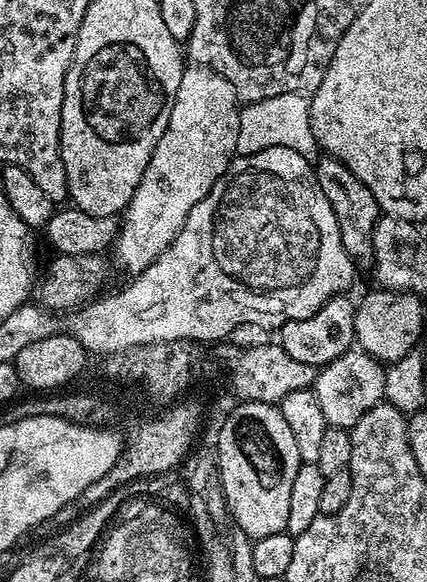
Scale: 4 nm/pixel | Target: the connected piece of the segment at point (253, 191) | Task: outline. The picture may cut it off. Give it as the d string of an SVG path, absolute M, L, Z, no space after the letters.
M268 147L264 151L233 157L228 170L217 180L214 188L210 188L210 192L201 202L194 204L190 216L186 216L186 224L182 224L178 236L169 244L166 252L162 252L160 259L150 264L150 268L146 268L141 274L135 275L129 281L132 283L125 290L120 290L117 294L105 293L97 300L89 301L79 307L71 315L73 318L70 333L84 345L85 351L92 353L93 350L96 354L111 356L119 354L122 350L129 350L131 346L145 346L155 342L197 344L196 342L216 342L219 338L224 340L227 339L230 330L238 324L253 323L279 328L290 320L302 320L306 316L314 316L314 312L318 312L318 308L329 302L334 294L345 293L349 289L347 286L352 282L352 266L354 267L354 260L342 246L338 221L335 219L329 200L326 200L325 192L319 187L313 163L292 148Z

